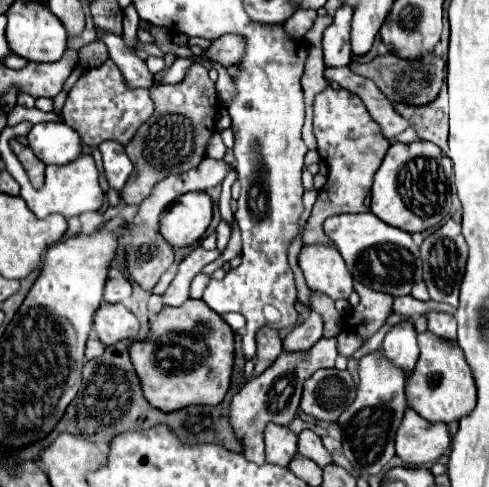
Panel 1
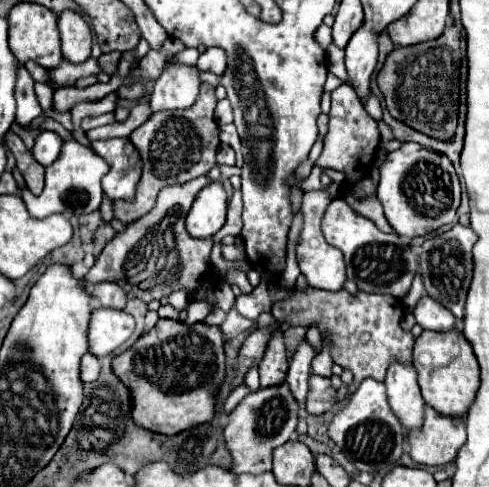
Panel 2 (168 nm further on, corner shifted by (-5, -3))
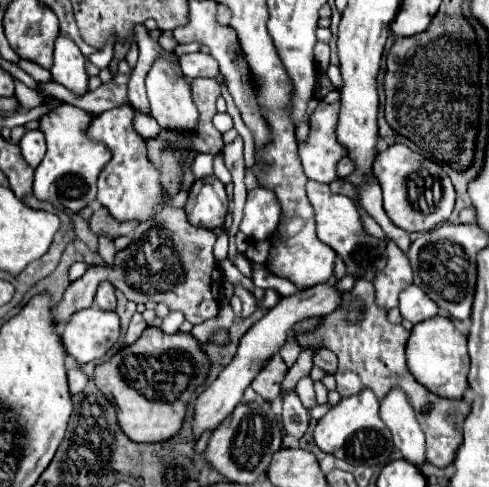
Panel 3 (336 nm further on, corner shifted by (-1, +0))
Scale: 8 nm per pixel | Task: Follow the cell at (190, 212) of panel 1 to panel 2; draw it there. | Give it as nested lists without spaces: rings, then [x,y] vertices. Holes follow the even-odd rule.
[[[220,181],[208,183],[194,199],[186,219],[186,229],[192,237],[212,237],[226,223],[228,199]]]

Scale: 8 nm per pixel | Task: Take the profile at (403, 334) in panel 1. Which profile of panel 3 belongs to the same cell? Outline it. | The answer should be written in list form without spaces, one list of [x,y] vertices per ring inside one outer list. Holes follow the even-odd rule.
[[[390,388],[390,392],[380,400],[380,418],[392,432],[394,446],[412,464],[424,462],[424,432],[416,420],[414,408],[408,404],[408,396],[400,388]]]

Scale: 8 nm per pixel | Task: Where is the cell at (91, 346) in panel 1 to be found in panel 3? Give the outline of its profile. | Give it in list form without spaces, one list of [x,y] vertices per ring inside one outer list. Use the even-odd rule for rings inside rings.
[[[78,366],[70,368],[70,370],[68,370],[68,384],[70,384],[72,394],[78,394],[78,392],[88,384],[88,376],[86,376],[86,372],[84,372],[82,368],[78,368]]]

